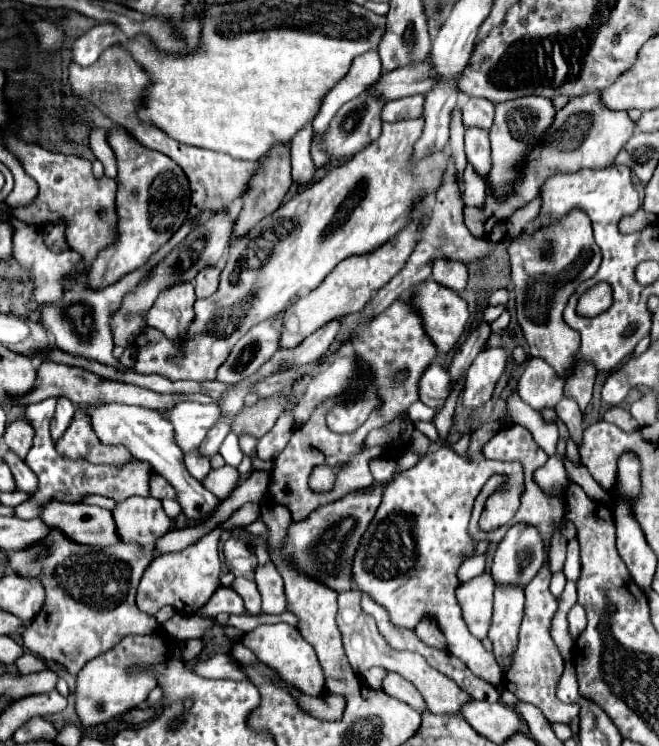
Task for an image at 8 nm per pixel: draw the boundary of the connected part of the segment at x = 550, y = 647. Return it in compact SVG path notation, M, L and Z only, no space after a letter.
M543 567L539 569L539 575L535 575L535 579L525 589L525 617L523 617L521 631L519 631L519 647L515 651L511 669L505 673L505 687L513 691L521 701L541 707L543 715L551 723L569 725L579 719L579 705L563 703L555 695L557 683L563 673L563 659L559 655L557 645L553 643L549 635L551 617L557 609L557 599L549 593L549 581L551 581L551 571L549 567Z

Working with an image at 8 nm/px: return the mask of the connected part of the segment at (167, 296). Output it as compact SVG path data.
M177 283L159 295L147 313L147 325L163 331L169 339L181 339L193 321L195 291L191 283Z

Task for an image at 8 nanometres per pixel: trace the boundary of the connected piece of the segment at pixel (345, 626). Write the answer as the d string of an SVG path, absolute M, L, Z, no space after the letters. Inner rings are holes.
M357 589L351 591L343 591L339 593L339 613L337 613L337 625L339 631L343 635L343 645L345 645L345 655L351 667L355 672L361 673L370 667L379 666L389 671L395 671L399 675L403 675L407 681L411 681L415 685L415 689L421 693L421 697L427 703L427 709L431 713L459 713L461 705L467 703L471 697L459 689L451 679L447 679L443 673L439 673L437 669L429 667L427 661L411 651L395 651L389 647L389 643L383 639L383 635L379 635L379 629L375 627L375 619L371 619L371 615L367 615L361 609L361 593Z

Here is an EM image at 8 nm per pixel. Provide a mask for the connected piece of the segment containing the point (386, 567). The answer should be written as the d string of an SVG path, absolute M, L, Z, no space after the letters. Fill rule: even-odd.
M489 421L471 433L467 455L457 453L451 445L441 445L429 451L427 455L423 455L423 459L419 459L415 467L391 479L383 491L383 501L371 521L371 527L365 531L353 559L353 587L371 595L379 605L383 605L389 611L391 621L399 627L413 629L421 619L433 619L447 639L449 653L459 657L463 663L467 663L467 667L475 675L489 681L491 685L501 683L503 675L493 653L483 649L481 641L469 633L461 617L461 607L455 599L455 589L459 585L455 573L463 557L469 555L473 549L473 539L467 533L467 523L477 495L493 475L493 463L485 463L491 459L483 455L483 447L499 429L501 429L501 421Z

